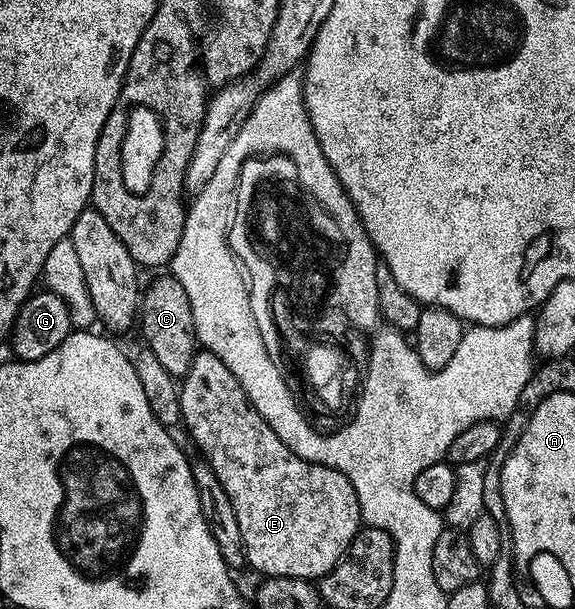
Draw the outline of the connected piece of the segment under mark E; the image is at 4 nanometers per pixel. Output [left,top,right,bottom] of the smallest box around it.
[180,350,363,581]

